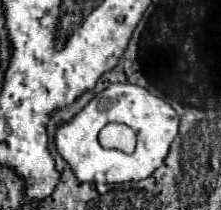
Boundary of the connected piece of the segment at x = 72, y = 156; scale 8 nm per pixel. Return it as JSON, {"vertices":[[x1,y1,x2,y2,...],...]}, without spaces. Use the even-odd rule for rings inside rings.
{"vertices":[[110,84,104,92,96,94,70,122,60,124,54,136,58,154,66,160,80,182,96,184,124,184,130,180,148,178,166,158,172,140,178,134,178,114,162,98,150,94,136,84],[108,122,128,124,138,138,136,150,124,154,118,150,104,150,98,144,98,132]]}

